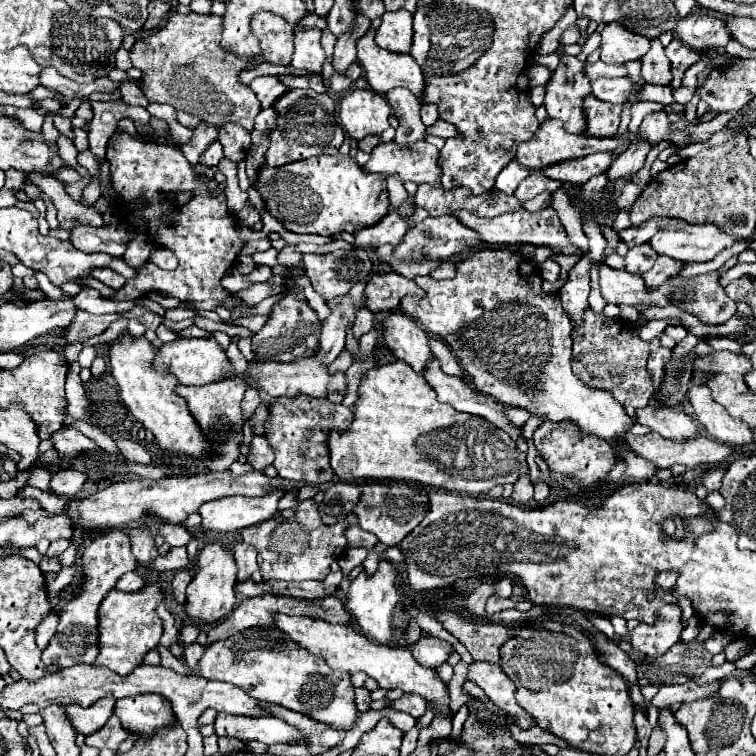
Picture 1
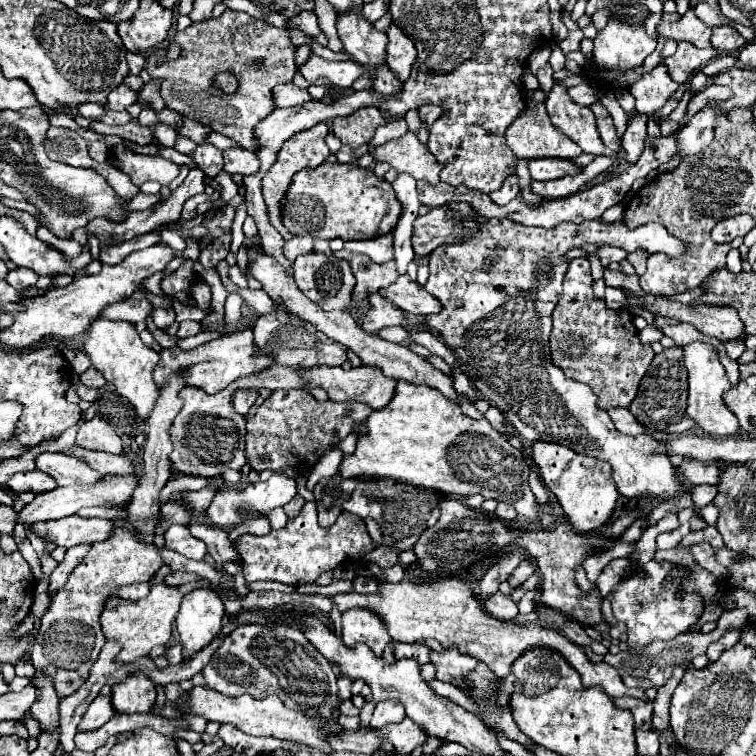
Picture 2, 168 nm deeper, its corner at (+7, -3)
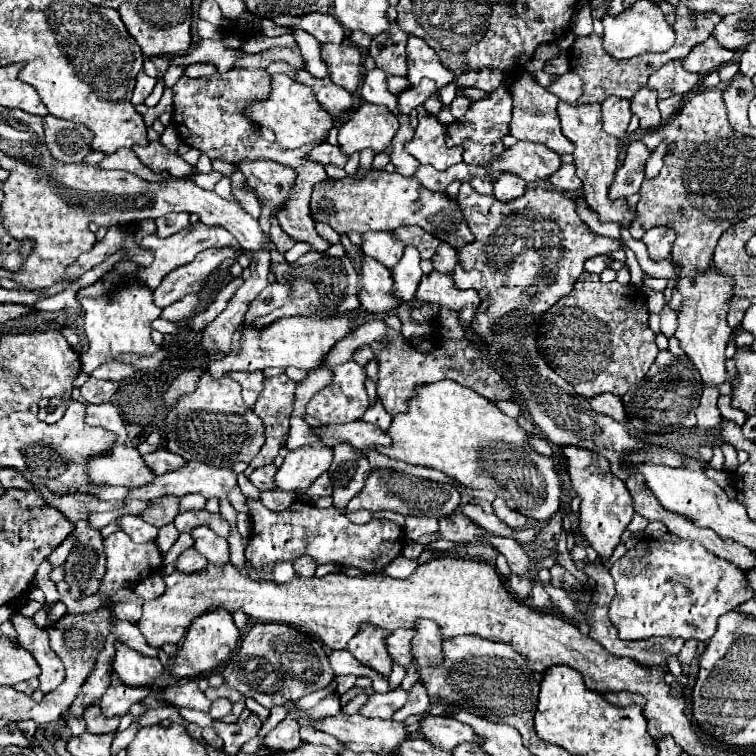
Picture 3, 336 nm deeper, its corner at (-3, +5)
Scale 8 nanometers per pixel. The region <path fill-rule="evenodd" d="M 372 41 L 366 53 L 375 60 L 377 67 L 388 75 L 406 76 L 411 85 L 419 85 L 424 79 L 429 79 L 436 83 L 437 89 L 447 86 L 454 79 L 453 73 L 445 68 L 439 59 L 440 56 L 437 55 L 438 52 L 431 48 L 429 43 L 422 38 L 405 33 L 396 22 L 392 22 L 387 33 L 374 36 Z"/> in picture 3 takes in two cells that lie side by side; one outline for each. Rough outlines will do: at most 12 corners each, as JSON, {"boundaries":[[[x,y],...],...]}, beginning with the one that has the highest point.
{"boundaries":[[[392,22],[367,54],[388,75],[406,76],[408,34]],[[408,34],[406,44],[411,85],[424,79],[441,89],[453,73],[422,38]]]}

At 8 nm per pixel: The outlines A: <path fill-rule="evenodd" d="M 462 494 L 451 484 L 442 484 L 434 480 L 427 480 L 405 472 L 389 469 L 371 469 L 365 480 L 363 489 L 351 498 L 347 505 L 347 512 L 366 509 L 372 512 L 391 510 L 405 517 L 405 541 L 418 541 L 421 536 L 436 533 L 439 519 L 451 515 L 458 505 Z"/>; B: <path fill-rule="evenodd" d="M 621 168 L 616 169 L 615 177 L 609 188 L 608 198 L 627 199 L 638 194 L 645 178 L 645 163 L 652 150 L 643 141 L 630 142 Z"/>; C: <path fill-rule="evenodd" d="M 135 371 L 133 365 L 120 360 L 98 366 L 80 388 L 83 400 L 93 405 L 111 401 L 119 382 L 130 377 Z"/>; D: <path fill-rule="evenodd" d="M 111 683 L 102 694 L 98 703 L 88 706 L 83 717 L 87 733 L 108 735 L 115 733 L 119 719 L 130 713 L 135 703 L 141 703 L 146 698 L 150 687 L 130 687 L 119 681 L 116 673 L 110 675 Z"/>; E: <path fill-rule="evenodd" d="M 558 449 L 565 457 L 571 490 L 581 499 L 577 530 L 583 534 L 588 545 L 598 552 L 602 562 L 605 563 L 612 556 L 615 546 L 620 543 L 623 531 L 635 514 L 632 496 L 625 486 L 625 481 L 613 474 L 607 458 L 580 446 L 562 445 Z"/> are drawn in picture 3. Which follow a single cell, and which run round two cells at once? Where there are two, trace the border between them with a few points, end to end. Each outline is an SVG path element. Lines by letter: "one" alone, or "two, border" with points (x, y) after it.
A: two, border (405, 517), (407, 515), (414, 515), (430, 516), (438, 519)
B: one
C: two, border (90, 375), (104, 379), (118, 382)
D: two, border (99, 702), (100, 711), (105, 717), (119, 717)
E: one

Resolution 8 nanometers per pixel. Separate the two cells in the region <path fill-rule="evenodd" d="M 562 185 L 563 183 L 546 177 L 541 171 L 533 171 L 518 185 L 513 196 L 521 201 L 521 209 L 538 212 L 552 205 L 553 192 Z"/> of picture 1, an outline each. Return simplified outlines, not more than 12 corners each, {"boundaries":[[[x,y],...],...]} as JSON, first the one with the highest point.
{"boundaries":[[[533,171],[513,196],[525,202],[543,191],[556,192],[563,183]],[[543,191],[534,199],[521,202],[528,212],[542,211],[552,205],[553,192]]]}

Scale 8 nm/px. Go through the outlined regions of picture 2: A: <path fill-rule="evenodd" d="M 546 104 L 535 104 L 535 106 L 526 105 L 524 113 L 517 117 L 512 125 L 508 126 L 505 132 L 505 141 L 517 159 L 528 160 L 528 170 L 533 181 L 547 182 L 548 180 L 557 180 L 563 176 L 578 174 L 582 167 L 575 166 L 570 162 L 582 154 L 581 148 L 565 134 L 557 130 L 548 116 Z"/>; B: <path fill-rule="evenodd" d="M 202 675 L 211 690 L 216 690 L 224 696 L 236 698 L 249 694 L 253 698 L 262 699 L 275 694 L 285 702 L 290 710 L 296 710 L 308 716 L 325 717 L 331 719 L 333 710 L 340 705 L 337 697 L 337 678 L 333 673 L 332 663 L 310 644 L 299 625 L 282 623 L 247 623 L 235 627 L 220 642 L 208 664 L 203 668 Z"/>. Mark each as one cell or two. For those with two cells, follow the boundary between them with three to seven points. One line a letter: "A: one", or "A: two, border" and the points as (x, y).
A: two, border (569, 160), (558, 157), (539, 157), (529, 161)
B: one

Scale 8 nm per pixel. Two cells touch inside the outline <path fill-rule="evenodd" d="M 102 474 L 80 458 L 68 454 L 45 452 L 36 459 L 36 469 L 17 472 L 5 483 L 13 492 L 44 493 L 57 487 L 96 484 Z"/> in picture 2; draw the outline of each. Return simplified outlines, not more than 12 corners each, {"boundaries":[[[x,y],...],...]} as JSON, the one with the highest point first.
{"boundaries":[[[45,452],[39,470],[57,487],[96,484],[102,474],[80,458]],[[35,469],[13,474],[5,486],[13,492],[44,493],[57,482]]]}

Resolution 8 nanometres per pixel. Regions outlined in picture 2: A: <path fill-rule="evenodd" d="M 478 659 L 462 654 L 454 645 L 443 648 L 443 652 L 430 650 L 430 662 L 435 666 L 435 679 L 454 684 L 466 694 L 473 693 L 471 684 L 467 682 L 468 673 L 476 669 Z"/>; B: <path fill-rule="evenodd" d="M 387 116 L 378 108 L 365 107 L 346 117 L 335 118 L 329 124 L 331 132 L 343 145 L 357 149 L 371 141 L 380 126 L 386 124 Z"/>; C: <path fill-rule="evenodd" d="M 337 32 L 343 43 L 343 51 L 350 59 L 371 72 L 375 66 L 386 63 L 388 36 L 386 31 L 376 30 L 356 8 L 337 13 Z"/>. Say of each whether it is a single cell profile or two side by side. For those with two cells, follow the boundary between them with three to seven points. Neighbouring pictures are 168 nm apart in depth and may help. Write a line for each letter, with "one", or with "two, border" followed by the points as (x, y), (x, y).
A: one
B: one
C: one

